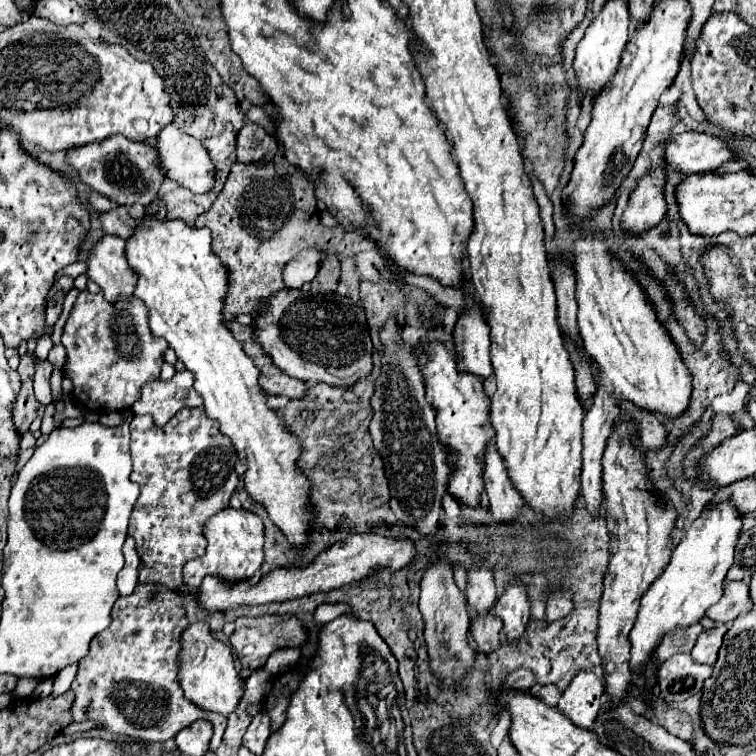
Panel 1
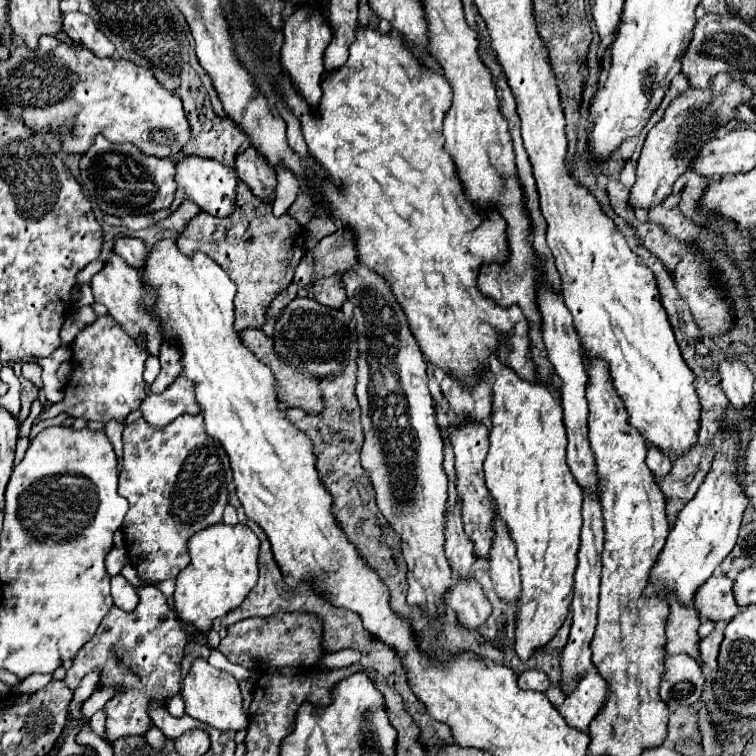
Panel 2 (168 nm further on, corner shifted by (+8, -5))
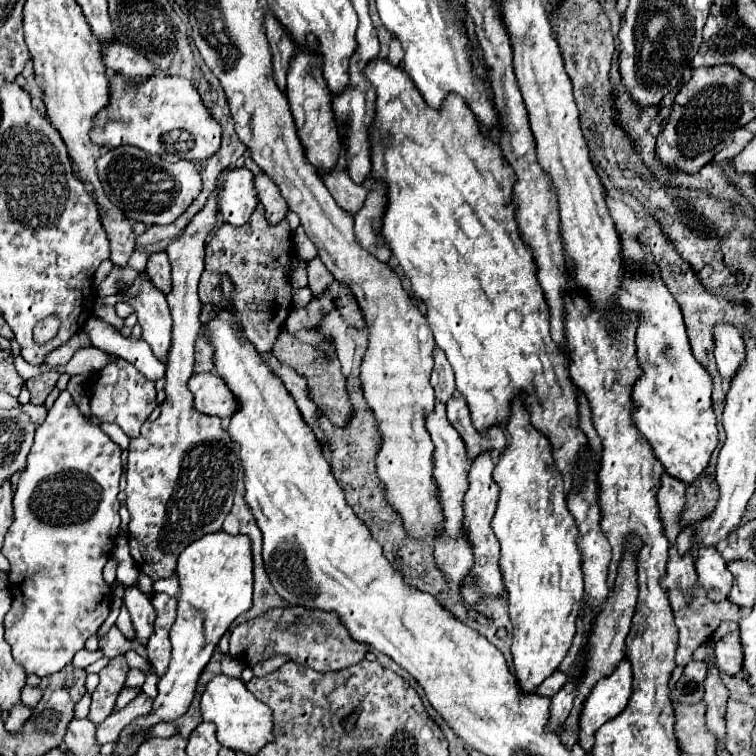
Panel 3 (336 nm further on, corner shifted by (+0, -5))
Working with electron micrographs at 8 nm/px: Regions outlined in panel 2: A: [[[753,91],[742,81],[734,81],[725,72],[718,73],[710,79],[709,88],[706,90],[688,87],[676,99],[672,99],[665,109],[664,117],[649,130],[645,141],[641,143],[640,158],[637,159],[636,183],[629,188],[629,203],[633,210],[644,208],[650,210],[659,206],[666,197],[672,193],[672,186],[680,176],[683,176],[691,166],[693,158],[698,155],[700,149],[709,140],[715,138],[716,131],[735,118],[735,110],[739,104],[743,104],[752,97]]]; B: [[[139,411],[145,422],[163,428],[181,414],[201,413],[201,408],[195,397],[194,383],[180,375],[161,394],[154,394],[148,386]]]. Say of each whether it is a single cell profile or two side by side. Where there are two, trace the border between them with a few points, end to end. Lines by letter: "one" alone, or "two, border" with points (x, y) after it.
A: one
B: one

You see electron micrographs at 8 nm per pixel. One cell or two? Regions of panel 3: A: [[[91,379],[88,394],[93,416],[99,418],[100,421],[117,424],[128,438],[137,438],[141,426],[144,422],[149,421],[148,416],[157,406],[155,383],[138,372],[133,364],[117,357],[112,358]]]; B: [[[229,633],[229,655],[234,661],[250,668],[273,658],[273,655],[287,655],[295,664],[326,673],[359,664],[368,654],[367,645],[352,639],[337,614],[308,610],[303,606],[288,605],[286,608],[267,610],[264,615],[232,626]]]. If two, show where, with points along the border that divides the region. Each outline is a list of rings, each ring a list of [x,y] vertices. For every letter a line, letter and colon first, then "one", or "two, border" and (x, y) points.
A: one
B: one

